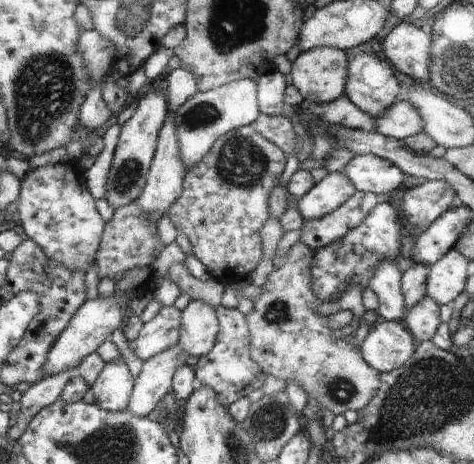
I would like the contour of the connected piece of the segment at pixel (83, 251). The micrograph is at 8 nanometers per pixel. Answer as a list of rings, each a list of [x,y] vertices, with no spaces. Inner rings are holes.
[[[80,161],[47,164],[27,171],[20,179],[21,189],[16,221],[28,239],[43,248],[48,258],[70,270],[91,268],[97,262],[106,223],[99,216],[93,195],[86,182],[85,168]]]

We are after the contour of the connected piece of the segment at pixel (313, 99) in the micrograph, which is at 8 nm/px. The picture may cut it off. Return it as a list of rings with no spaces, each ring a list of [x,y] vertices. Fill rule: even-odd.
[[[318,47],[299,53],[291,62],[291,72],[287,76],[288,84],[297,89],[297,92],[311,105],[329,103],[344,94],[346,78],[346,57],[344,52],[328,47]]]

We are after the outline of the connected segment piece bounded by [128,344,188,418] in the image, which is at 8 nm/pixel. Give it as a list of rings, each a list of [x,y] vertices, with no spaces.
[[[177,344],[143,364],[139,376],[134,380],[135,387],[128,410],[139,417],[148,418],[159,402],[172,392],[174,375],[186,364],[187,357],[186,351]]]

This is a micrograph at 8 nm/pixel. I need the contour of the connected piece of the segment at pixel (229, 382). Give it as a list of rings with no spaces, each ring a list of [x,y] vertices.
[[[220,304],[214,308],[218,323],[213,347],[207,354],[199,357],[195,362],[194,372],[197,383],[215,391],[219,402],[227,408],[239,398],[247,397],[250,392],[261,389],[266,376],[259,371],[258,365],[248,356],[248,329],[243,314],[236,309],[225,309]]]

